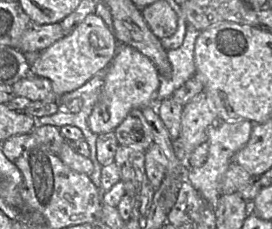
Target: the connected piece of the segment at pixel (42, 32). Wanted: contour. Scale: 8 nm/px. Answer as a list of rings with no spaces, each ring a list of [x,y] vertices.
[[[30,22],[18,41],[23,53],[40,53],[64,36],[60,23],[37,24]]]

